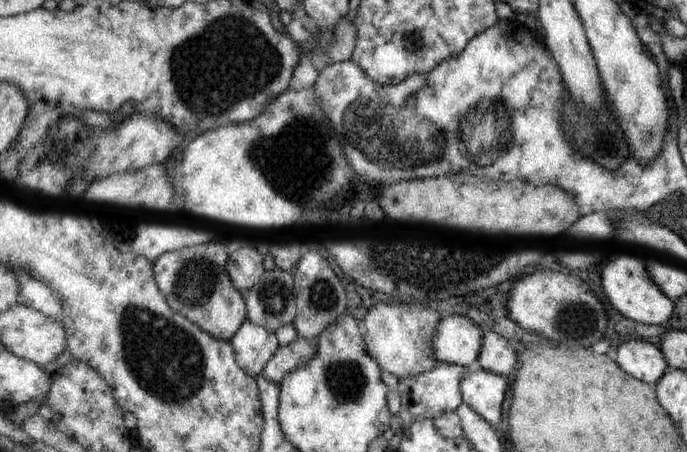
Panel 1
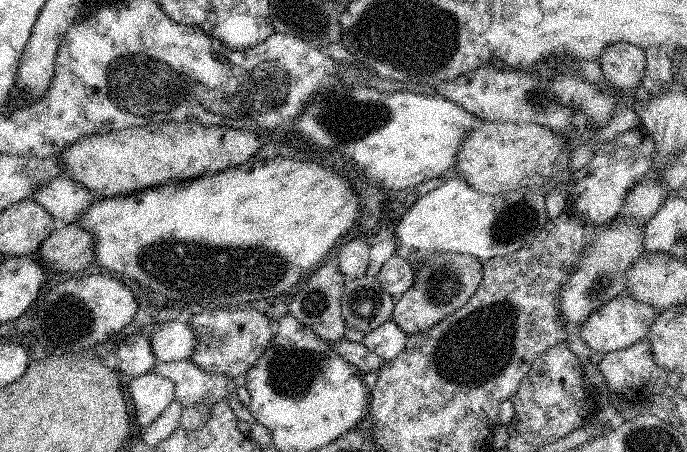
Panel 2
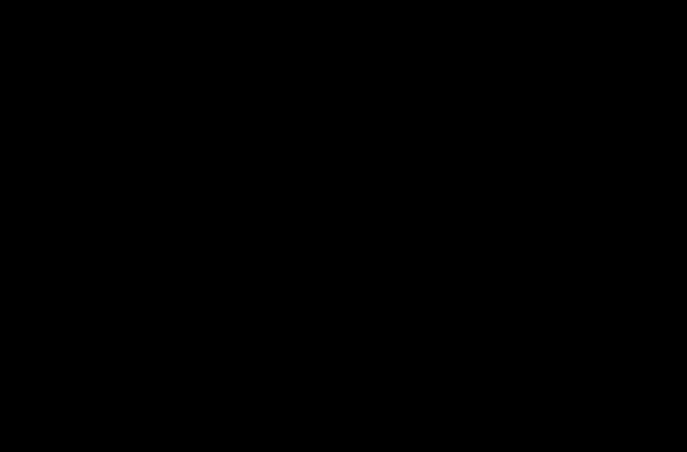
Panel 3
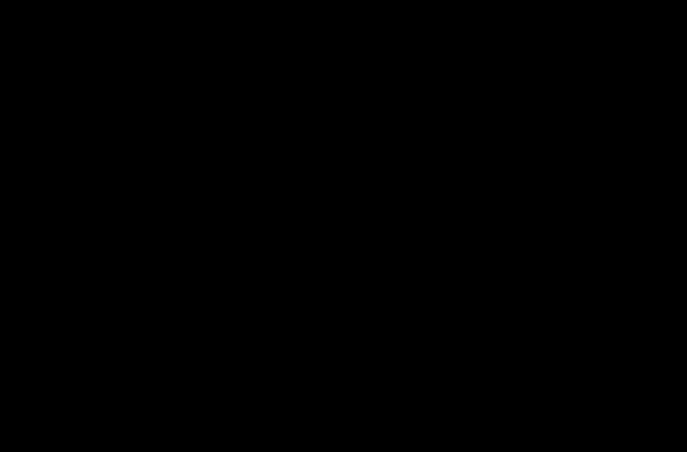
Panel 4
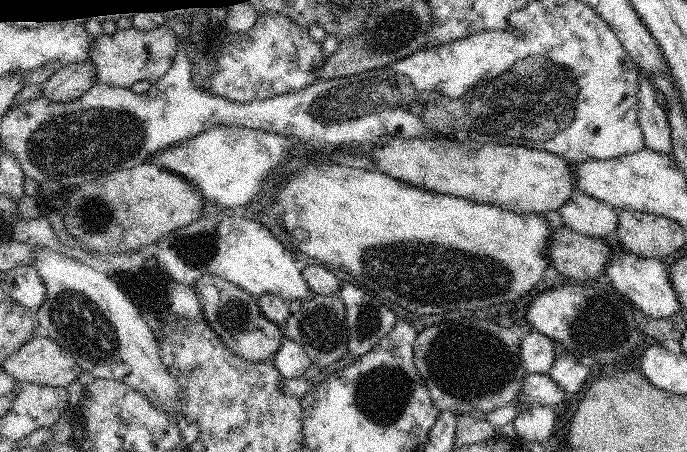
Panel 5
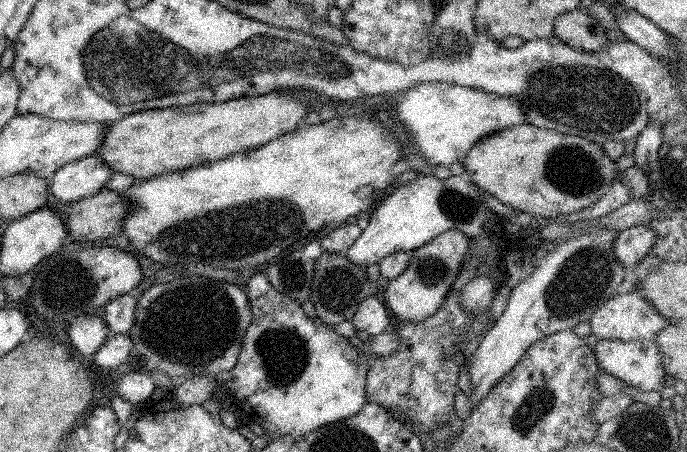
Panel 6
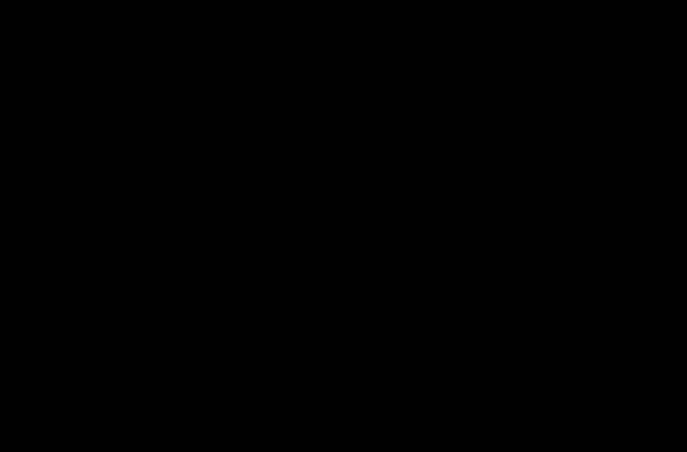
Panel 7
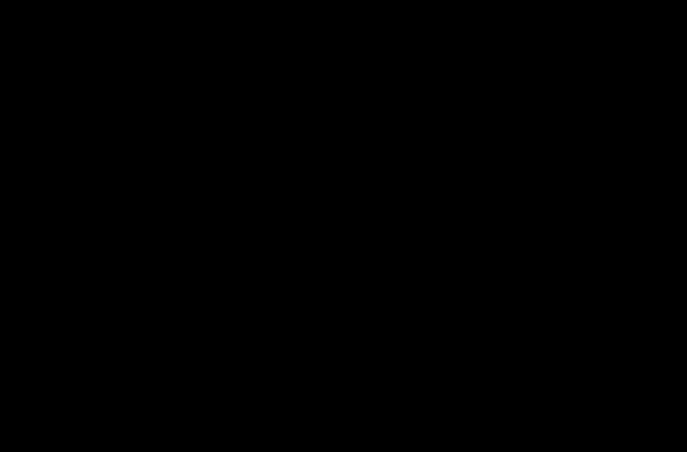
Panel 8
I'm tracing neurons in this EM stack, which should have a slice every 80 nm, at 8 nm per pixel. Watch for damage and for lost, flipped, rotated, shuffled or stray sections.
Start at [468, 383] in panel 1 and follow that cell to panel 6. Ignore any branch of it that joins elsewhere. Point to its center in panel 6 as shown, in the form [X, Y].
[136, 388]

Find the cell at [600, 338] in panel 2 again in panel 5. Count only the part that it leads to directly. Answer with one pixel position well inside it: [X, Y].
[42, 361]

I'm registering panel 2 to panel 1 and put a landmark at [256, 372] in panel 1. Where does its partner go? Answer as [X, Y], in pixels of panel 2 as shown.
[382, 360]

